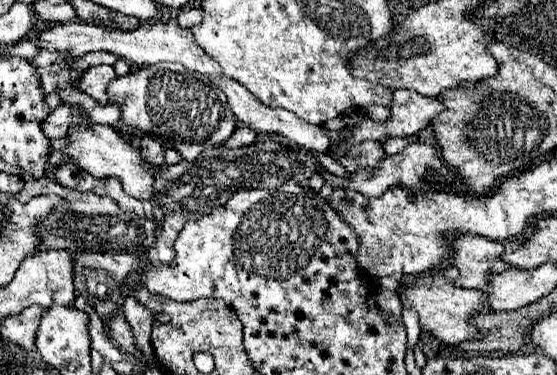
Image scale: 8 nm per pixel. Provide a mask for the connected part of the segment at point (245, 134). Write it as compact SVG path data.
M237 127L233 131L233 135L223 143L227 149L237 149L237 147L245 147L245 145L251 145L255 141L257 133L249 127Z

